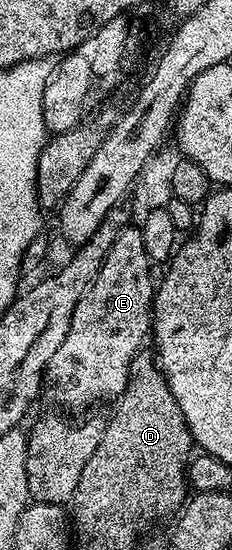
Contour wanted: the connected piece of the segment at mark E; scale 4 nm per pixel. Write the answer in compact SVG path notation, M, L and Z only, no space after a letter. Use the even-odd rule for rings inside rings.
M129 225L118 233L114 245L110 245L110 253L106 253L106 261L102 261L102 269L94 277L88 291L78 301L74 309L74 317L70 321L70 333L66 333L66 341L58 345L58 353L50 357L48 366L42 376L46 395L60 407L88 407L99 399L111 400L119 397L128 384L128 370L136 355L141 354L144 338L147 340L152 326L152 301L154 298L153 264L146 253L146 244L142 241L139 226Z

